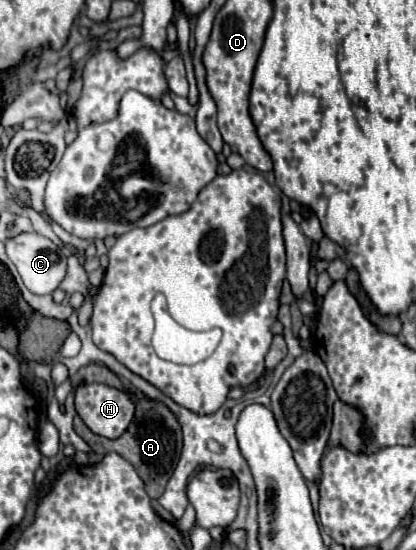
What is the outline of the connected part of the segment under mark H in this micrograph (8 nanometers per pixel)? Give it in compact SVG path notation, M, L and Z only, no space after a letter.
M85 383L75 389L75 411L95 435L119 439L135 417L135 397L125 389Z

